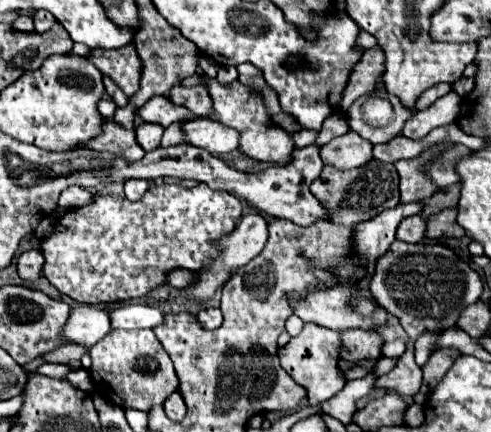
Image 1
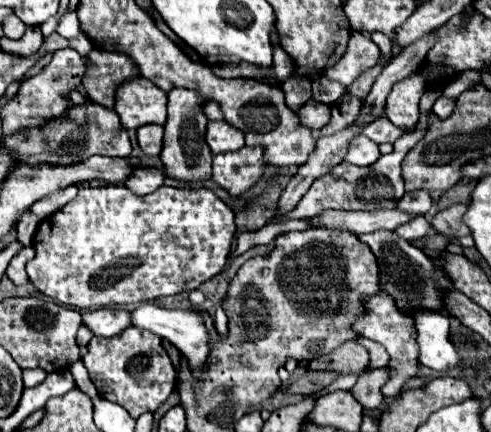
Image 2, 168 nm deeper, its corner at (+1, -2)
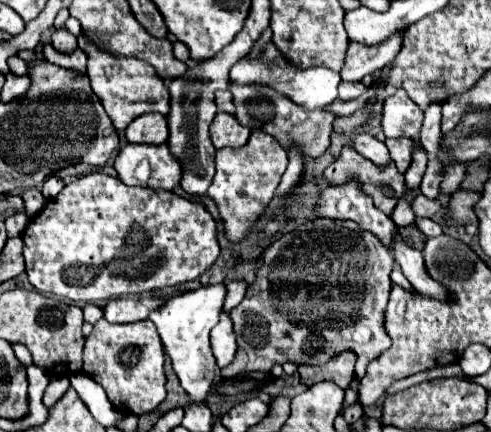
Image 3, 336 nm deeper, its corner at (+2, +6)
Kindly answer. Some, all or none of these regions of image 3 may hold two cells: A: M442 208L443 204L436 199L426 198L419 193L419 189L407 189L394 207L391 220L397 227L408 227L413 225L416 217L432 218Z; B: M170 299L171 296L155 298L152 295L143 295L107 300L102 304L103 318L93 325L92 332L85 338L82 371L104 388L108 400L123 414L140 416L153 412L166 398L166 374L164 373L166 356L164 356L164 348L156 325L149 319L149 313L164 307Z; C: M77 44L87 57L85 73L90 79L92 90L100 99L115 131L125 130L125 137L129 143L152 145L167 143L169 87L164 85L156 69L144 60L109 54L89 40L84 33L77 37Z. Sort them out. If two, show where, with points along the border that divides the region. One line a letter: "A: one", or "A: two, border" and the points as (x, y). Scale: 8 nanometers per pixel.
A: two, border (419, 195), (416, 195), (409, 205), (416, 216)
B: two, border (103, 318), (117, 323), (148, 319)
C: two, border (166, 116), (157, 111), (147, 111), (138, 115), (125, 129)

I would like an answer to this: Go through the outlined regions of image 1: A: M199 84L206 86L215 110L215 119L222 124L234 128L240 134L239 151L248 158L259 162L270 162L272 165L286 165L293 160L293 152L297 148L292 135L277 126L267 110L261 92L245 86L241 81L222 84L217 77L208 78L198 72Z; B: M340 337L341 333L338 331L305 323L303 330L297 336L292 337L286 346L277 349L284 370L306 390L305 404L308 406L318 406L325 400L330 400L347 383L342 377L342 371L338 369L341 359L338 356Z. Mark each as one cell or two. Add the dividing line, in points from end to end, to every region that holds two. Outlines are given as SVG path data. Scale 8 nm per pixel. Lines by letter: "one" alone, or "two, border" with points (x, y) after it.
A: one
B: one

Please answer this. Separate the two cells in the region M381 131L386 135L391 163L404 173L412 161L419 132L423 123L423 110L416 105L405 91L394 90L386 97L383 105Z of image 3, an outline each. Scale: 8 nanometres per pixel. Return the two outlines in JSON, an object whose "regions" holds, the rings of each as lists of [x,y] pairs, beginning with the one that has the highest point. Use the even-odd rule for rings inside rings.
{"regions":[[[[394,90],[391,96],[386,97],[381,113],[381,131],[386,139],[404,137],[418,141],[424,118],[423,110],[405,91]]],[[[391,138],[385,140],[391,163],[396,165],[399,172],[404,173],[412,161],[412,152],[415,151],[417,140],[410,138]]]]}

